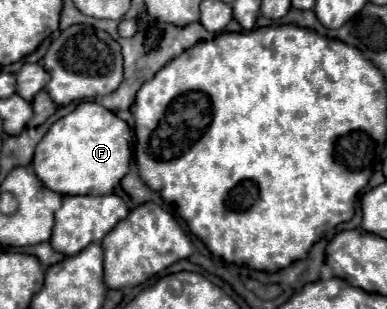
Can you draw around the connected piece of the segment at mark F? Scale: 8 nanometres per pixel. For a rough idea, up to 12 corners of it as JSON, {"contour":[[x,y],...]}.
{"contour":[[96,101],[58,119],[32,169],[60,195],[108,195],[130,129]]}

